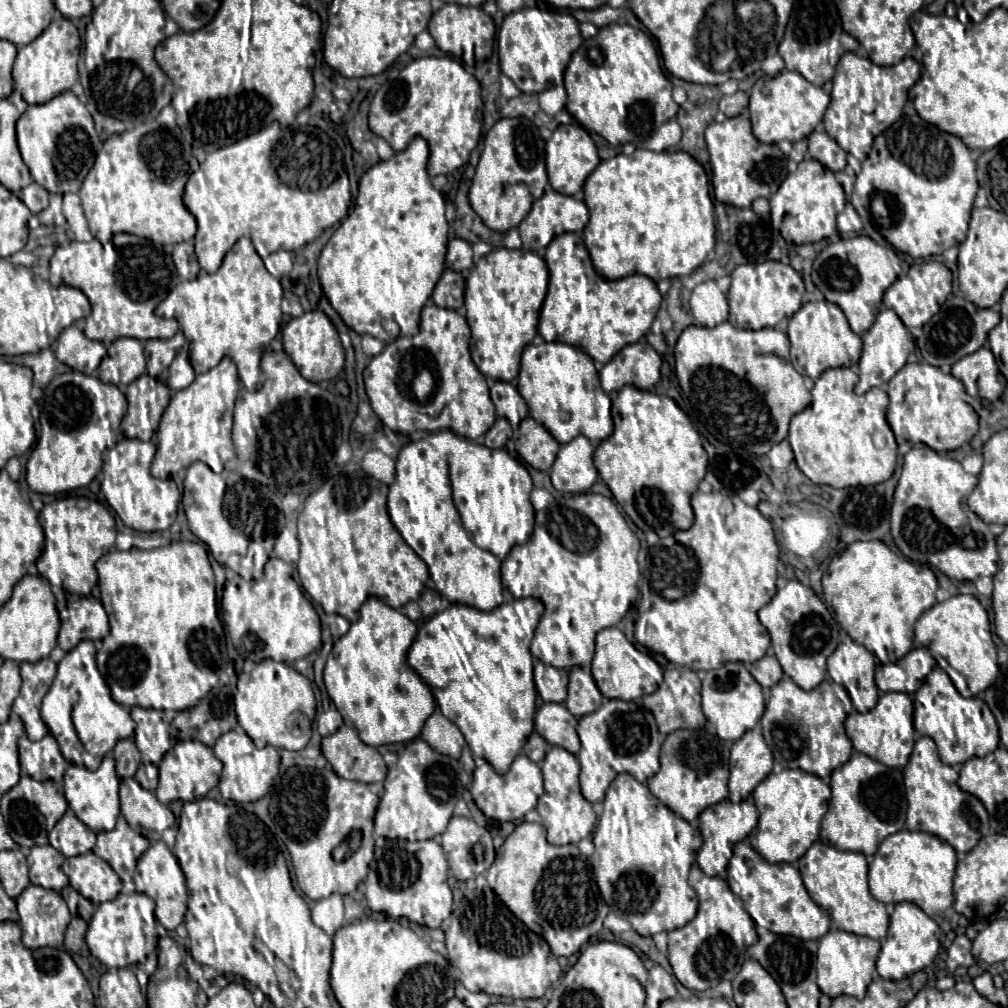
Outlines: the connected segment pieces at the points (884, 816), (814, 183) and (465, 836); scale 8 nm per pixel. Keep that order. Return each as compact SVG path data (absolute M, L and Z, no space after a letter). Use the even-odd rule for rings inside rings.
M855 752L847 764L831 774L831 790L833 798L823 816L821 832L835 848L871 856L877 852L883 838L905 828L907 798L901 770Z
M813 158L803 160L799 168L787 176L769 202L771 226L780 230L781 236L789 244L809 244L829 238L835 232L837 214L846 206L844 190L835 180L835 174Z
M451 818L443 832L443 850L457 880L469 880L487 872L495 860L491 834L471 818Z

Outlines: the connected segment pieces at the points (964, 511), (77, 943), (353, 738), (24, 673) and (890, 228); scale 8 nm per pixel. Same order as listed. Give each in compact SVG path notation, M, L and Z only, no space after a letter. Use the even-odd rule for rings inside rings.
M922 443L913 446L909 454L905 454L903 474L891 506L891 534L901 554L913 562L935 566L951 580L973 582L979 576L993 576L999 570L995 536L989 532L989 526L967 508L967 498L975 486L977 476L967 474L947 453L935 452ZM969 534L979 542L975 548L963 542Z
M73 918L65 934L65 948L75 954L89 956L89 950L85 944L85 932L87 932L87 922L83 918Z
M341 726L335 734L323 738L321 750L341 778L369 784L383 782L387 776L383 756L377 748L363 744L351 726Z
M43 658L35 664L23 662L21 664L21 678L23 686L13 702L13 712L23 720L27 736L31 740L41 740L49 730L41 720L41 700L53 684L57 672L57 664L51 658Z
M911 102L905 106L905 114L893 124L893 128L874 138L871 152L861 163L861 171L855 174L853 184L855 190L851 196L851 204L855 206L857 214L863 214L863 210L871 210L875 198L883 198L889 216L873 216L875 224L871 226L877 226L875 230L879 230L893 248L909 254L911 258L941 254L951 246L959 246L967 236L971 208L977 194L977 174L971 150L963 144L961 138L941 132L939 128L921 120Z

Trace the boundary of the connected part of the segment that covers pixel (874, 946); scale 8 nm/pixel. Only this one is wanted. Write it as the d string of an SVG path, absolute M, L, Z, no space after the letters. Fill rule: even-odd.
M829 930L819 940L819 954L817 954L817 986L819 986L819 990L829 998L837 998L841 994L863 998L867 992L867 986L873 980L875 960L877 960L879 950L881 950L879 940L849 934L843 930Z

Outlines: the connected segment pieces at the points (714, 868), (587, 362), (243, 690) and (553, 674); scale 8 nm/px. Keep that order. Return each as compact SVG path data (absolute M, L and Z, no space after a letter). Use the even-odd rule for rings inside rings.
M723 800L715 806L705 808L699 816L699 822L701 822L699 830L703 834L703 846L697 852L697 864L701 866L701 870L707 876L719 876L721 872L725 872L725 868L733 856L733 846L737 842L741 842L743 838L747 838L749 832L757 826L757 810L749 802L733 804L731 800Z
M543 342L539 346L529 344L521 358L521 372L517 378L517 390L525 398L529 406L529 414L543 424L559 444L571 442L575 436L587 436L593 442L601 442L613 432L613 420L611 417L611 400L608 394L603 392L595 370L593 360L579 350L577 346L569 346L563 342Z
M247 658L244 660L243 671L237 673L237 691L233 695L241 728L255 746L269 744L285 750L305 748L315 718L315 694L311 682L289 664L279 664L275 660L263 660L257 664Z
M539 660L533 664L533 676L539 696L545 702L563 702L567 698L567 672L547 666Z

